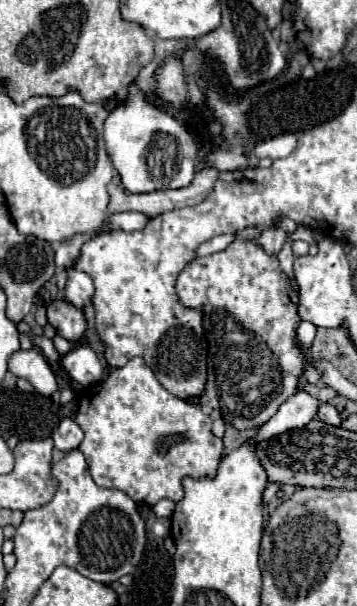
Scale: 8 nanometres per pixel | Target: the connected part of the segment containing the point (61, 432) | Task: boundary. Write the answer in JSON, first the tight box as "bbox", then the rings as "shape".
{"bbox":[54,418,84,452],"shape":[[[64,418],[58,426],[58,430],[54,432],[54,448],[62,450],[62,452],[70,452],[80,446],[82,438],[84,438],[84,434],[82,434],[80,426],[72,418]]]}

